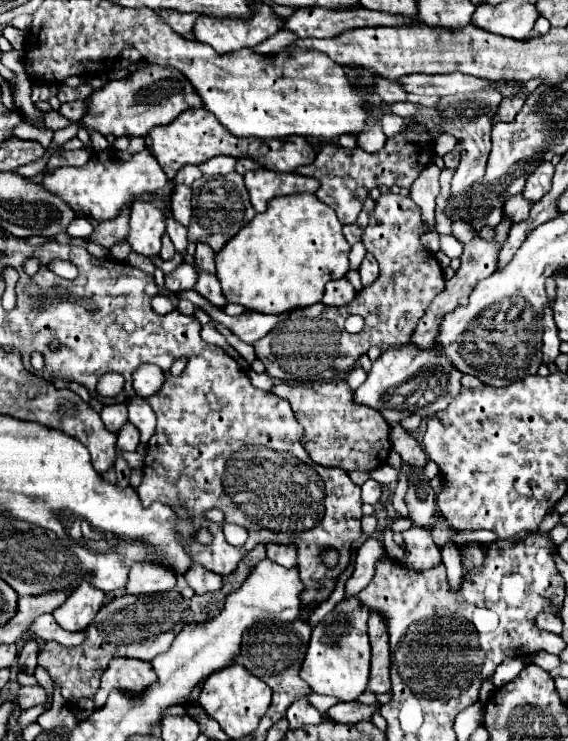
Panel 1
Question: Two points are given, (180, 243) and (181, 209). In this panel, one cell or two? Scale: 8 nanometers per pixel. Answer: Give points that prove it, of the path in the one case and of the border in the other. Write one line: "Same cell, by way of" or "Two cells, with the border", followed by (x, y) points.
Two cells, with the border (169, 211), (173, 214), (173, 217), (187, 229)

